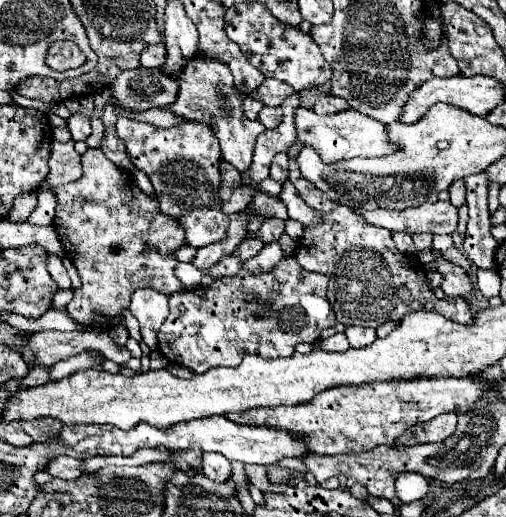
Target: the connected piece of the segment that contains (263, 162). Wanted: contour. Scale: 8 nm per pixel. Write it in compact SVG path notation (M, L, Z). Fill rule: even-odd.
M291 96L291 100L285 100L283 108L283 122L275 128L275 130L265 130L261 136L257 136L255 140L255 154L253 154L253 162L251 168L241 174L243 184L253 184L253 182L261 182L269 176L269 164L273 160L273 156L277 152L285 152L287 144L291 144L291 140L297 138L295 134L295 120L293 114L299 108L299 98Z

